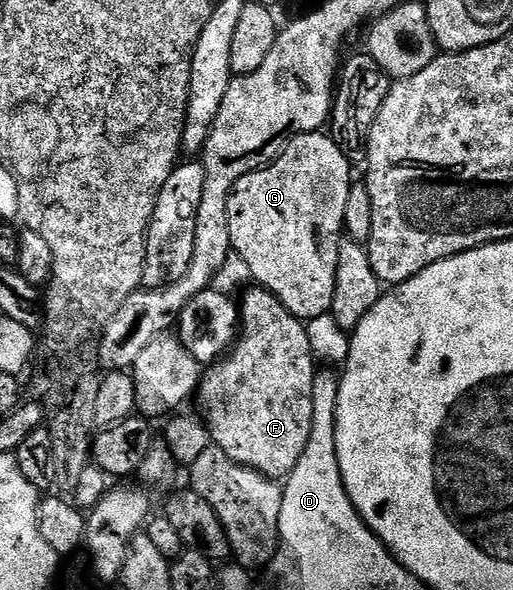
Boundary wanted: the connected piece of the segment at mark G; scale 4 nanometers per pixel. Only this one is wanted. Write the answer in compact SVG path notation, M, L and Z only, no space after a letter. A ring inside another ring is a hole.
M324 131L294 136L270 164L235 182L229 195L229 229L232 249L250 267L252 279L266 288L293 316L308 322L333 311L339 270L339 250L345 232L347 198L353 189L354 169L332 135Z

